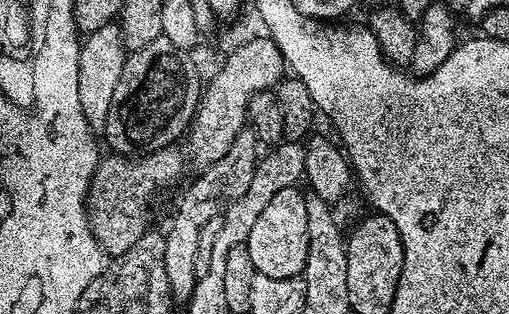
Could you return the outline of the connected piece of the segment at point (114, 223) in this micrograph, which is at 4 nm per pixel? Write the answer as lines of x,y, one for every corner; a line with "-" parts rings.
169,146
167,148
161,148
158,152
149,152
139,158
132,159
127,156
118,156
115,154
108,154
101,159
100,163
96,166
96,173
94,174
94,178
90,182
90,186
88,187
88,198
87,198
87,206
88,206
88,225
90,226
90,230
96,231
97,236
99,236
101,243
104,244
104,247
108,248
110,252
122,252
125,248
129,246
134,246
134,242
138,242
138,238
142,238
148,231
150,231
150,225
148,224
152,220
152,199
155,198
156,192
160,192
163,188
168,188
172,183
175,182
176,179
179,178
180,175
184,172
184,160
186,164
186,156
183,151
179,152
179,147

